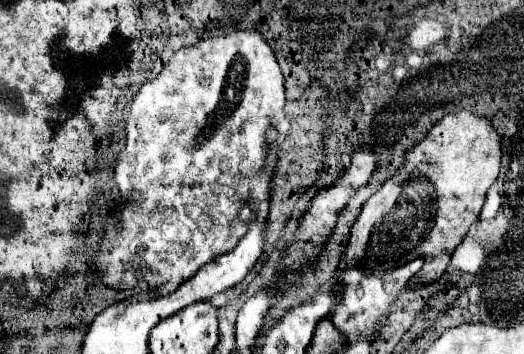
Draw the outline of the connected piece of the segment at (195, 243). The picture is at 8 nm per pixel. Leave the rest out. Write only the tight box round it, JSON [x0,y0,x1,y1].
[93,29,291,295]

